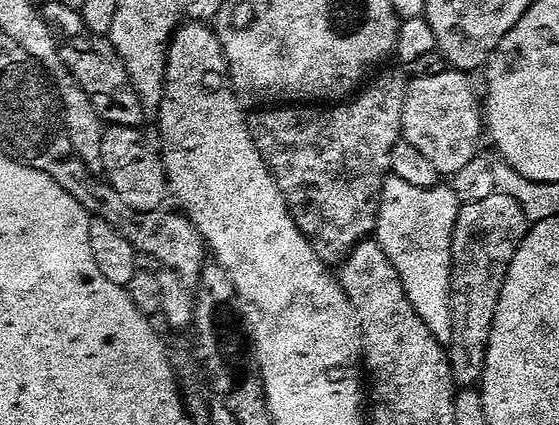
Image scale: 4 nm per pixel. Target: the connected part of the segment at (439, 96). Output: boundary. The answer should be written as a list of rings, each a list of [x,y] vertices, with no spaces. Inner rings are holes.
[[[447,71],[420,77],[408,86],[404,100],[402,137],[409,141],[440,173],[455,175],[481,152],[480,136],[486,133],[481,98],[476,98],[467,72]]]

